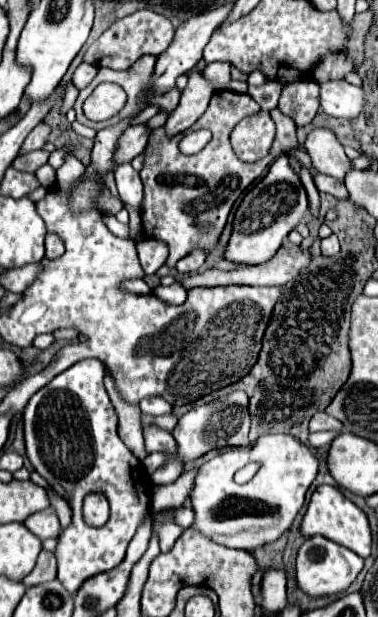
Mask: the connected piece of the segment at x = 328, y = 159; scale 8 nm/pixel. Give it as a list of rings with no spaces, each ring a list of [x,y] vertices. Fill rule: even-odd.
[[[314,127],[306,137],[304,149],[312,159],[312,167],[324,175],[344,179],[346,171],[352,169],[344,147],[328,127]]]

